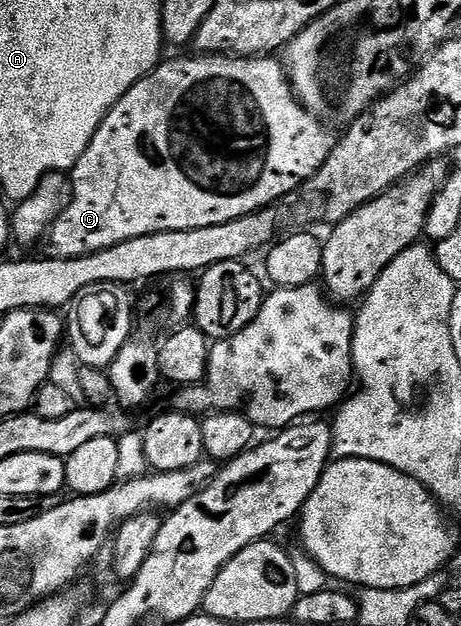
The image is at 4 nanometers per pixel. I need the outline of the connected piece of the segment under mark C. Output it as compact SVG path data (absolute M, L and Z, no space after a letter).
M198 53L196 57L173 58L170 62L162 61L148 76L139 79L107 112L91 144L87 144L87 152L83 152L81 159L73 165L71 171L73 191L71 189L68 191L67 201L62 206L61 213L48 229L48 253L52 257L82 258L111 248L123 240L131 240L135 236L147 236L155 232L183 232L227 224L236 218L272 207L277 204L273 202L287 197L296 186L297 189L304 187L305 183L323 168L327 156L335 145L335 134L332 134L334 131L297 101L293 87L287 81L285 67L278 59L276 62L276 57L202 53Z

